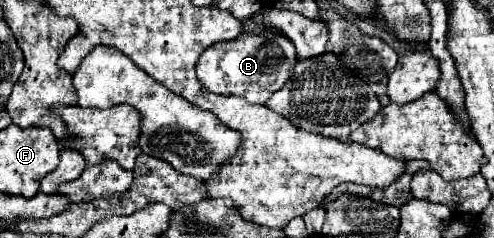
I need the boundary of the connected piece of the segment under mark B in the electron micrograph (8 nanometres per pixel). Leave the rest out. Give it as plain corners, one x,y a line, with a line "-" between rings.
268,30
260,36
240,34
234,40
212,44
198,58
196,76
214,94
242,96
252,104
264,104
274,92
280,90
280,86
284,86
284,82
288,82
296,62
294,44
284,34
270,34

